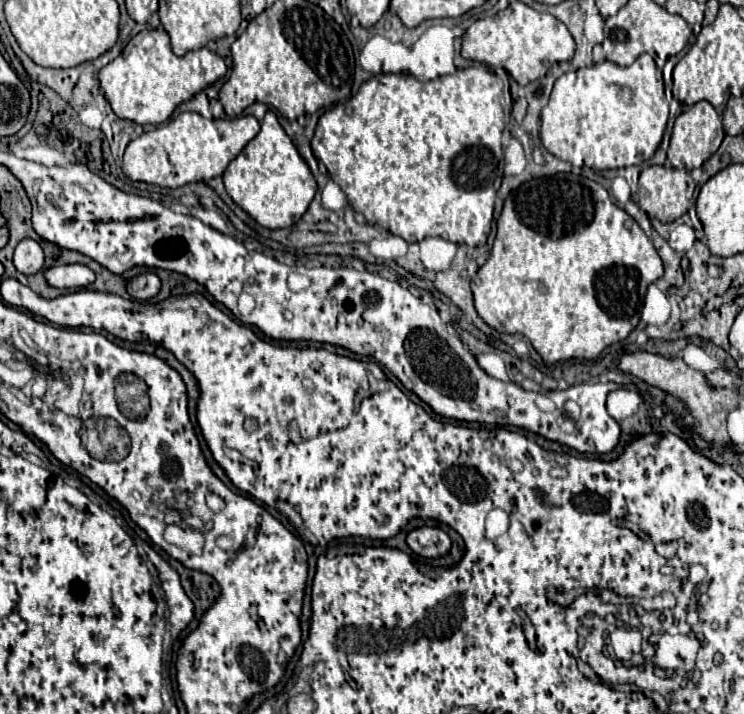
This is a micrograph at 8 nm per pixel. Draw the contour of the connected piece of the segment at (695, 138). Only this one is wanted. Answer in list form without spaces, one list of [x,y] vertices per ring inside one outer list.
[[[708,102],[694,104],[686,112],[682,112],[674,122],[672,140],[670,140],[670,148],[668,148],[668,160],[670,160],[672,168],[680,168],[680,170],[700,168],[720,148],[725,135],[722,118],[718,112]]]

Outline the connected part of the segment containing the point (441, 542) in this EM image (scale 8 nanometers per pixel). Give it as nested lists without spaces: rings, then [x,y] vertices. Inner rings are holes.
[[[422,526],[422,528],[410,530],[406,542],[408,542],[408,546],[412,548],[414,554],[424,556],[424,558],[444,556],[450,550],[450,544],[452,544],[448,534],[442,532],[436,526]]]

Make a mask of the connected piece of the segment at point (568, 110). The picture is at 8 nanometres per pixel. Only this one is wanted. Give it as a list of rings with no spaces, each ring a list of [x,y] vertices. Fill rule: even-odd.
[[[642,54],[632,66],[626,68],[620,68],[614,62],[602,62],[568,72],[556,80],[550,102],[542,108],[540,118],[540,140],[544,148],[556,158],[570,162],[572,166],[588,166],[594,170],[638,166],[654,156],[666,130],[668,102],[664,98],[662,70],[648,54]]]

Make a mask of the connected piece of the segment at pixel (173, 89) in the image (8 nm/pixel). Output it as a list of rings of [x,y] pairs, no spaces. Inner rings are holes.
[[[164,28],[138,32],[126,48],[98,72],[100,88],[110,102],[114,114],[122,120],[136,124],[162,124],[166,122],[176,106],[190,100],[204,88],[212,86],[226,74],[224,60],[208,48],[192,50],[186,56],[176,56],[170,50],[170,40]]]

